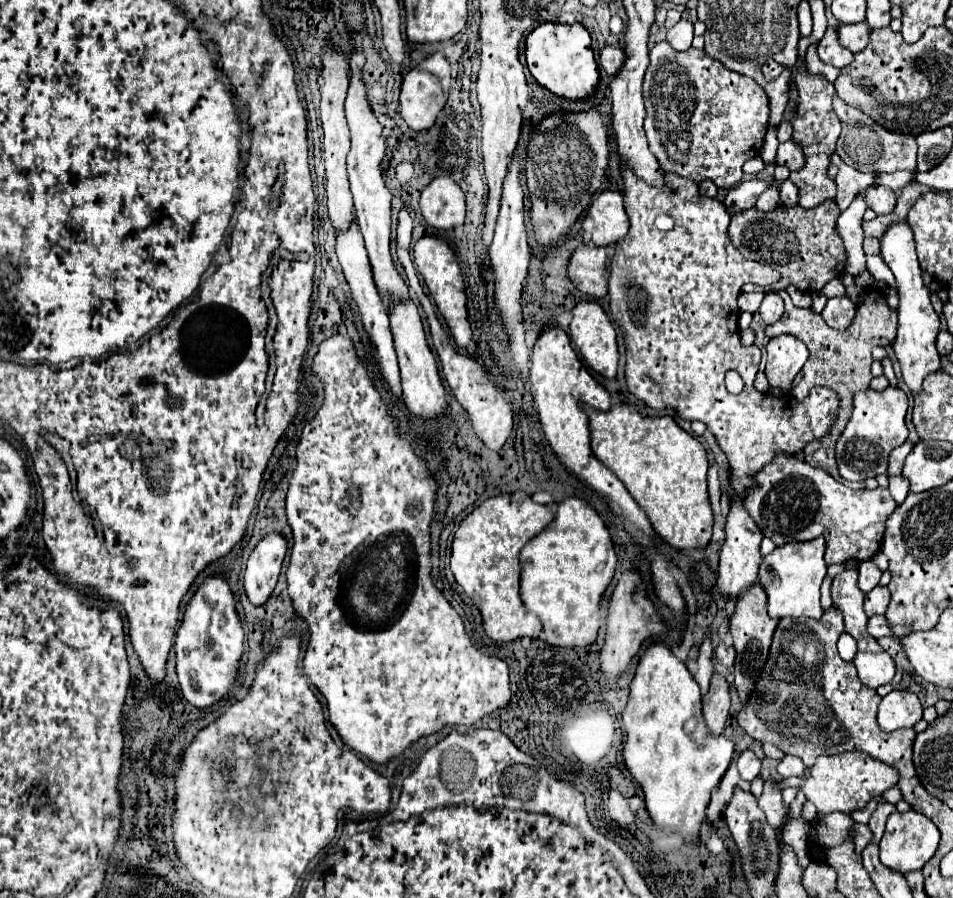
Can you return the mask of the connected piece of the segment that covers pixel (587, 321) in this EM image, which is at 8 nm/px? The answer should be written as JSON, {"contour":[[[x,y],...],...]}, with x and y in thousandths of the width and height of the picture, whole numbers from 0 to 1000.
{"contour":[[[610,335],[601,342],[599,380],[622,413],[641,422],[647,415],[647,373],[637,349],[624,335]]]}

